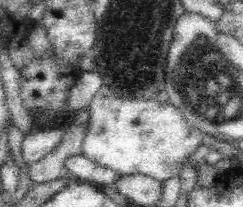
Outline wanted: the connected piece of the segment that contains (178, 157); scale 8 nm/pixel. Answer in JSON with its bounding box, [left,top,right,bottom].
[82,84,204,182]

